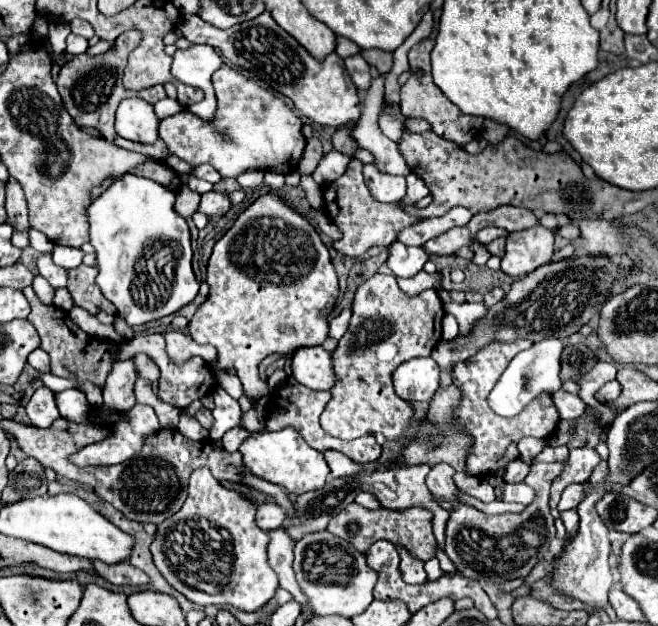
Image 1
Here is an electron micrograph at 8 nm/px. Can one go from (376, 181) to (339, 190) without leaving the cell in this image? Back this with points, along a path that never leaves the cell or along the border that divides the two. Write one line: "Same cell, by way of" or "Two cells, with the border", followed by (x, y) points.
Two cells, with the border (364, 165), (362, 173), (365, 184), (371, 191), (371, 194), (382, 203), (399, 203), (406, 196), (406, 177)

